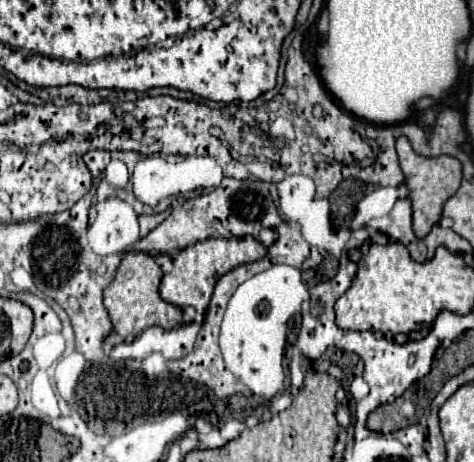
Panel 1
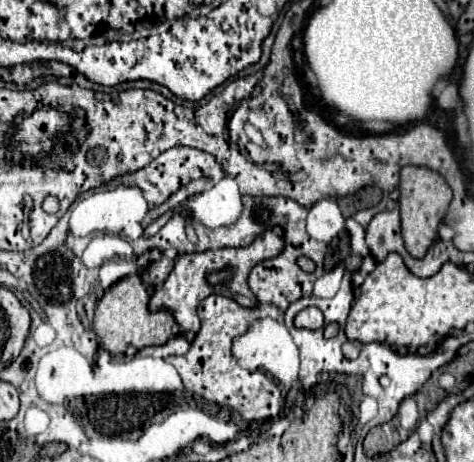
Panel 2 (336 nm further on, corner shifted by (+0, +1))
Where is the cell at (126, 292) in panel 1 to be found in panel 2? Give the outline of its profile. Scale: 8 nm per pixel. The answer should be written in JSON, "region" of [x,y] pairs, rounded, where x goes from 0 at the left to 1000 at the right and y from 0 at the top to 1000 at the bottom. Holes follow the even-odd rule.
{"region":[[[293,595],[268,600],[243,613],[234,626],[226,626],[213,652],[205,656],[200,690],[196,690],[196,716],[209,729],[209,747],[234,768],[243,768],[243,764],[259,764],[272,747],[285,755],[302,755],[314,747],[344,747],[361,729],[369,729],[378,708],[365,682],[357,673],[319,677],[310,656],[314,656],[314,639]]]}

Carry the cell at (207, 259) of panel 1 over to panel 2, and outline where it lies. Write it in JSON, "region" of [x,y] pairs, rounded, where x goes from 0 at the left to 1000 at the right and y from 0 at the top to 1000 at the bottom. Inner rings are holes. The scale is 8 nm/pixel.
{"region":[[[559,500],[521,535],[470,535],[470,539],[449,539],[428,548],[378,552],[352,608],[323,634],[314,673],[340,673],[340,669],[361,673],[361,682],[369,686],[386,721],[395,716],[416,721],[420,712],[416,660],[441,639],[475,639],[483,647],[496,647],[508,665],[542,665],[538,639],[521,621],[521,595],[542,569],[584,556],[597,543],[597,530],[601,530],[597,513],[580,509],[576,500]]]}

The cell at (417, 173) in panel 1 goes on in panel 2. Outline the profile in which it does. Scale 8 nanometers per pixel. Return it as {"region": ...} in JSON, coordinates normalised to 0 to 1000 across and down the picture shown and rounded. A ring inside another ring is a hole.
{"region":[[[859,357],[846,366],[842,413],[846,413],[846,422],[842,422],[846,509],[854,522],[854,539],[871,556],[888,561],[922,513],[922,491],[943,461],[943,448],[956,431],[956,418],[951,418],[947,400],[939,396],[939,387],[922,370],[909,370],[901,361],[871,361],[871,357]]]}

